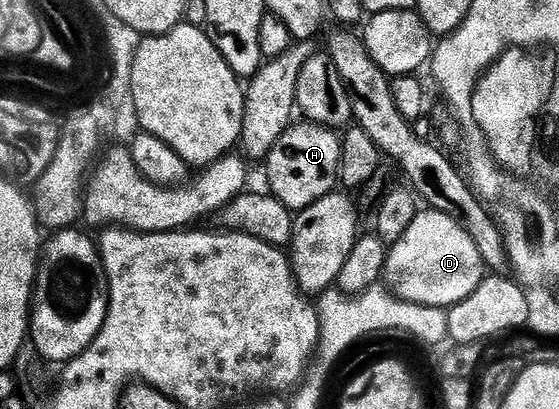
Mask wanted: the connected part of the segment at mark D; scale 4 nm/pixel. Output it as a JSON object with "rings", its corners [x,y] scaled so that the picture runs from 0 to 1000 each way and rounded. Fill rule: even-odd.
{"rings":[[[771,511],[753,513],[741,531],[733,560],[710,594],[699,597],[691,645],[691,682],[708,699],[707,719],[725,741],[741,741],[767,756],[807,756],[814,741],[823,741],[868,680],[869,655],[841,570],[825,550],[821,535],[810,535],[791,516]]]}

